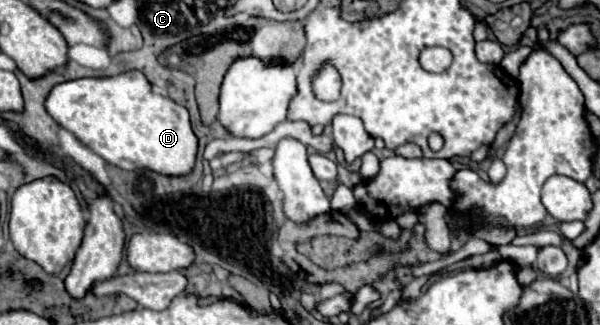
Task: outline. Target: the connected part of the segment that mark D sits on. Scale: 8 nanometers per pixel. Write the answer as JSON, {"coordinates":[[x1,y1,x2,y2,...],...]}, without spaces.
{"coordinates":[[129,70,109,78,77,78,55,84,45,98,45,110,61,128,69,130,79,142,89,146,97,156,117,168,147,168,165,176,181,176,189,174,195,164,197,136,191,130,187,108,161,94,153,94,149,80,139,70]]}

